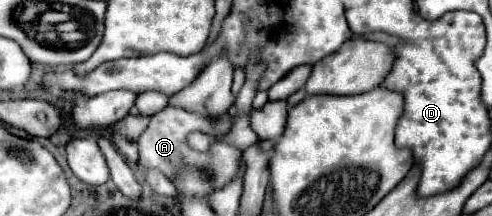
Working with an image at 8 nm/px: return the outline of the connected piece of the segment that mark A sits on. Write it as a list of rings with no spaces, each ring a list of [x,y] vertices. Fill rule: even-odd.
[[[167,106],[163,112],[157,112],[155,116],[151,116],[149,126],[137,140],[139,142],[139,164],[143,168],[155,168],[155,170],[163,172],[169,180],[175,180],[177,176],[183,176],[187,172],[205,172],[211,180],[211,186],[215,190],[221,190],[231,180],[237,178],[239,168],[241,168],[241,156],[243,156],[243,152],[237,146],[233,146],[225,140],[225,136],[231,132],[231,126],[233,126],[233,122],[231,122],[229,112],[213,118],[213,116],[189,112],[179,106]],[[191,132],[203,132],[203,134],[215,138],[207,152],[197,152],[187,144],[187,136]]]

